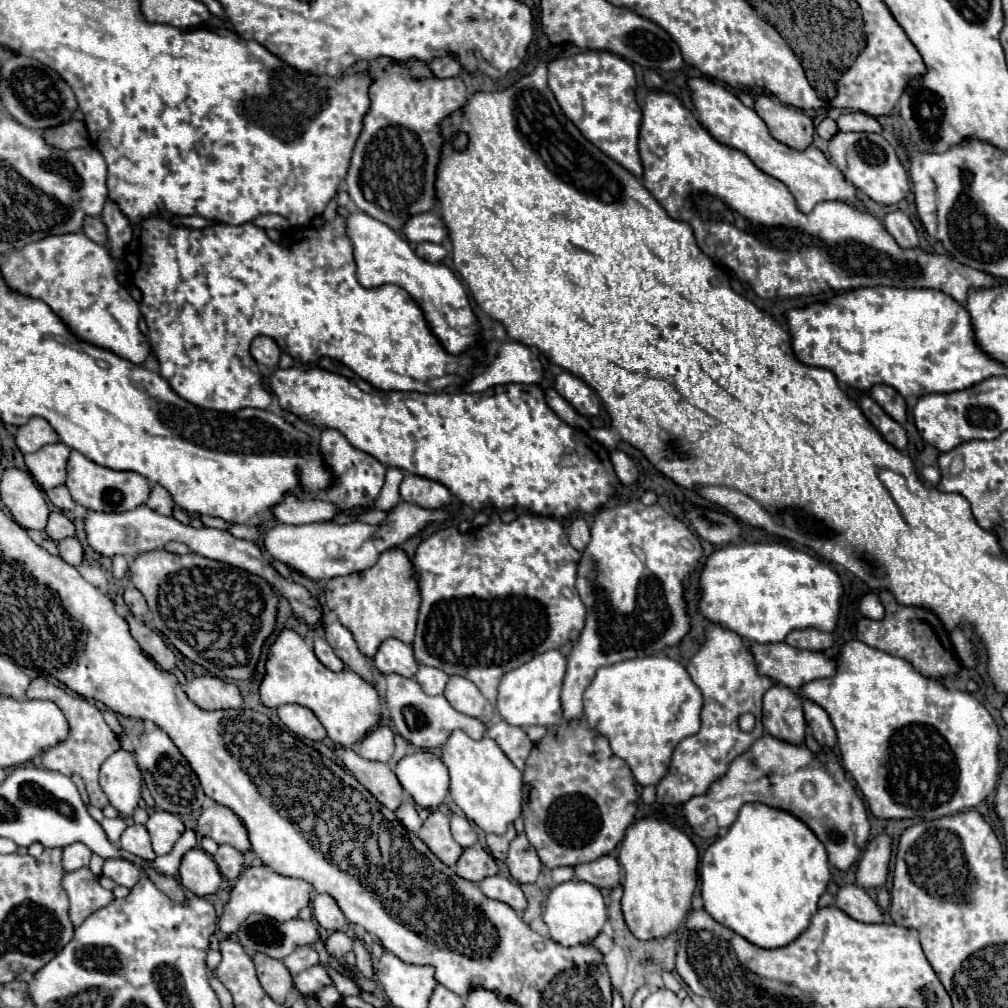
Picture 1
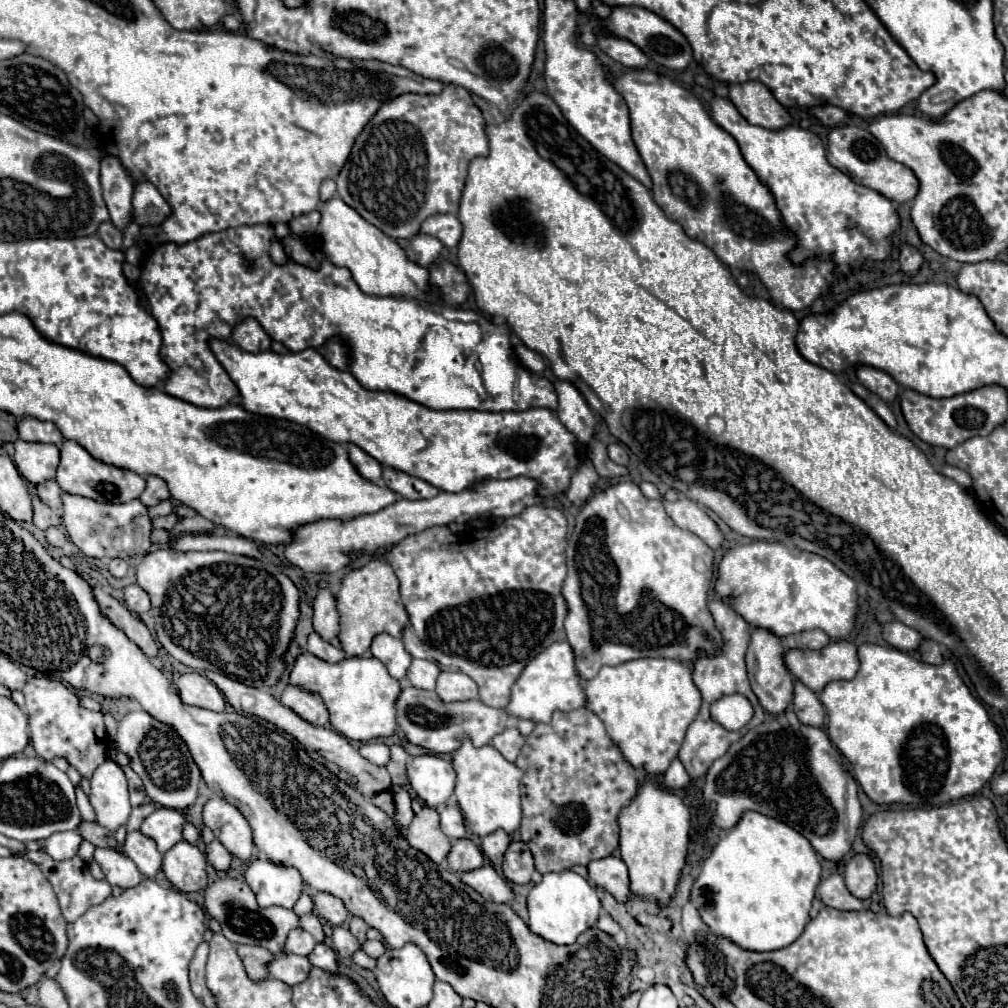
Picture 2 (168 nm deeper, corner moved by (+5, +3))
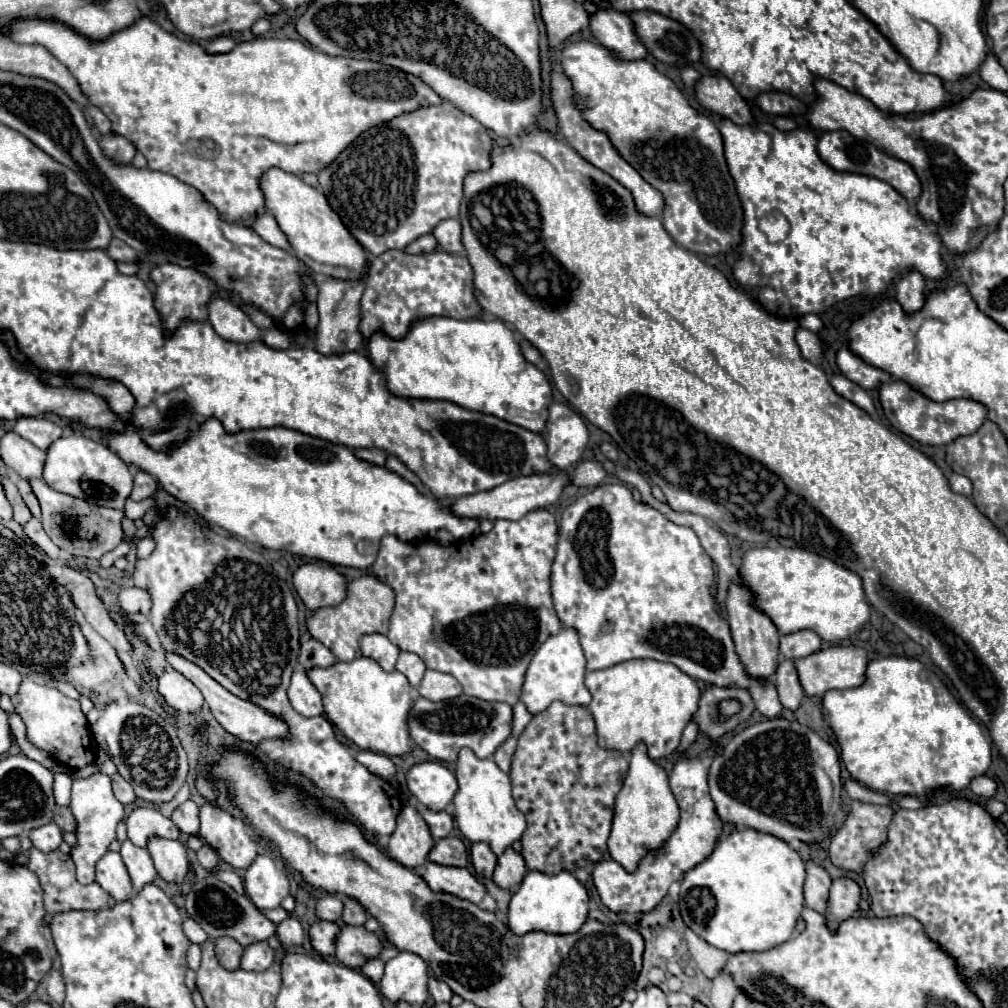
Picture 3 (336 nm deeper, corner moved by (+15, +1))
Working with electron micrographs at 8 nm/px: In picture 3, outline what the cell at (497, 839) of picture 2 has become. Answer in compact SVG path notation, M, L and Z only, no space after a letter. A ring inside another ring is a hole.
M472 843L470 855L472 855L472 865L476 873L484 877L492 877L492 871L496 867L496 855L488 847L488 843Z

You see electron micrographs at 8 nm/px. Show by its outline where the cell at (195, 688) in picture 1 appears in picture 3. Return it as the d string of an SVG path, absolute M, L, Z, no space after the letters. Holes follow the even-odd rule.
M166 671L164 675L160 675L158 691L166 699L166 703L182 715L196 715L204 707L200 689L178 671Z

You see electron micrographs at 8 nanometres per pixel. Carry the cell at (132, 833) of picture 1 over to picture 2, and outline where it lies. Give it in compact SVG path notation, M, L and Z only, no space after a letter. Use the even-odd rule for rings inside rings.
M130 831L126 835L124 853L138 865L144 877L154 877L162 867L162 853L158 853L154 841L140 831Z

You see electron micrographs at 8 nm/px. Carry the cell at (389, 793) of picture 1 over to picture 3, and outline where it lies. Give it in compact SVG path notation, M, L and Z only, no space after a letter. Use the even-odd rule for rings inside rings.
M166 653L168 655L168 663L178 671L182 673L186 679L190 679L204 695L210 711L214 713L216 721L228 731L232 733L234 737L238 737L240 741L248 741L248 743L260 743L260 741L266 741L266 739L288 739L290 737L290 725L286 723L284 717L280 715L274 715L274 713L268 713L266 709L262 709L260 705L252 703L252 701L244 701L236 695L232 695L228 689L224 689L218 681L214 681L208 673L204 673L200 667L196 667L194 663L188 663L186 659L180 659L180 655L172 655L172 653Z

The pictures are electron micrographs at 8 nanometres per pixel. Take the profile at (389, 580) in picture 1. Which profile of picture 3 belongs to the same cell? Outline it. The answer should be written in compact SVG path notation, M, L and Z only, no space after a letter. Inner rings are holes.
M362 575L348 583L346 599L336 607L326 607L308 615L306 625L314 639L324 643L338 661L352 661L358 653L358 641L366 633L388 633L388 619L394 607L394 591L388 583L374 575Z

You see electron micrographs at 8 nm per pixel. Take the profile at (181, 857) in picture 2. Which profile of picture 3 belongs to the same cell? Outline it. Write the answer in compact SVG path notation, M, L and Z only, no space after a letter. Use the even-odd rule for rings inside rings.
M150 839L148 851L152 855L158 875L166 883L182 883L186 879L190 863L188 863L186 847L180 841Z

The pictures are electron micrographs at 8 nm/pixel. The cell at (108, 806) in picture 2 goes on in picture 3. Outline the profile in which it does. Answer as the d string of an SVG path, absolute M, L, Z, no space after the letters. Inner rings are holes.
M94 773L86 779L76 779L72 783L72 803L70 811L78 821L76 839L78 845L72 847L70 857L76 863L76 877L82 885L94 881L94 867L98 859L108 851L108 845L116 839L116 825L124 819L124 805L114 797L110 777L104 773Z

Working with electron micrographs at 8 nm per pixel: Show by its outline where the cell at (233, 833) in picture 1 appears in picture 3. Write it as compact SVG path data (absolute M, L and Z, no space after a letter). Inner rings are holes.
M212 803L200 807L200 835L234 869L246 869L256 857L256 841L250 827Z

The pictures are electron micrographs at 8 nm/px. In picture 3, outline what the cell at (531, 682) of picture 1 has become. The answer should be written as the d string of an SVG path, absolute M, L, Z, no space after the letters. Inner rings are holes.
M562 629L558 635L548 637L546 643L536 651L532 663L526 671L520 701L526 705L528 713L536 715L544 711L552 701L562 701L566 705L588 705L590 691L584 685L586 659L578 643L578 635L572 629Z

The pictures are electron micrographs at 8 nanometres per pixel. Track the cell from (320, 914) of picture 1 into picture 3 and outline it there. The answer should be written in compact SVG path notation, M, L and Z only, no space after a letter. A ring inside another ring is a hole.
M320 897L316 901L316 917L322 921L338 921L342 915L342 901L338 897Z

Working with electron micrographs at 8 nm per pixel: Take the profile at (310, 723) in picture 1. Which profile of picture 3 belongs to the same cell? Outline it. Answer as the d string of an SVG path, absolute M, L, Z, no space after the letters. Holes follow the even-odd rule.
M302 667L298 671L294 671L294 675L292 675L292 681L288 687L288 699L290 699L292 709L304 717L318 717L324 713L322 697L318 693L318 689L306 677L306 671Z

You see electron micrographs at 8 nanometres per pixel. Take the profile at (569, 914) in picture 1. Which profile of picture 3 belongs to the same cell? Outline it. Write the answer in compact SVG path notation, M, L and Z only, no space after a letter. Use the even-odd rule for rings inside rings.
M530 871L518 891L512 895L508 909L508 927L516 935L526 935L530 931L542 931L550 935L570 935L576 933L588 919L588 893L584 885L568 871L558 875L544 875Z

